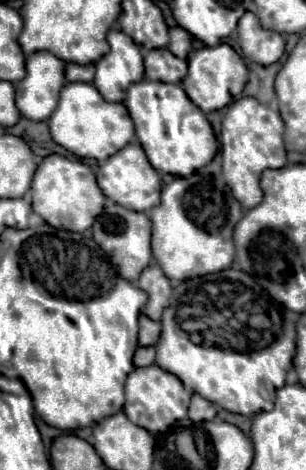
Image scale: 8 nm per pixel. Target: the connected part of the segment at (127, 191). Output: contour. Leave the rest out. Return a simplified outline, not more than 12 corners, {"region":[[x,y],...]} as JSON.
{"region":[[139,144],[97,172],[107,198],[135,212],[159,204],[161,174]]}

